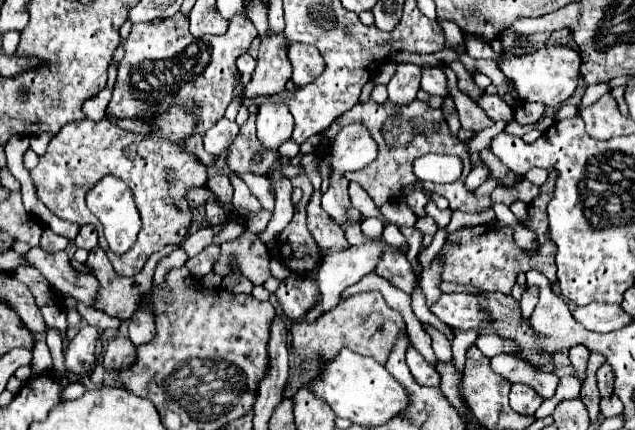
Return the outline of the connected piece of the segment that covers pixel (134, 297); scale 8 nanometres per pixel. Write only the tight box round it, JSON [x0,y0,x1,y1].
[86,245,179,319]

